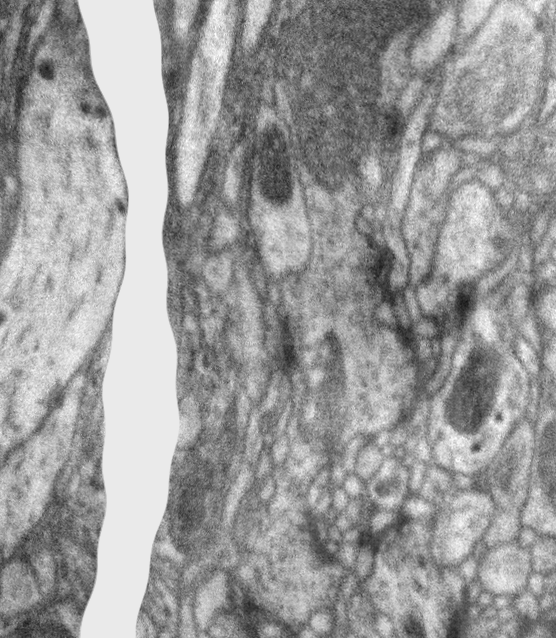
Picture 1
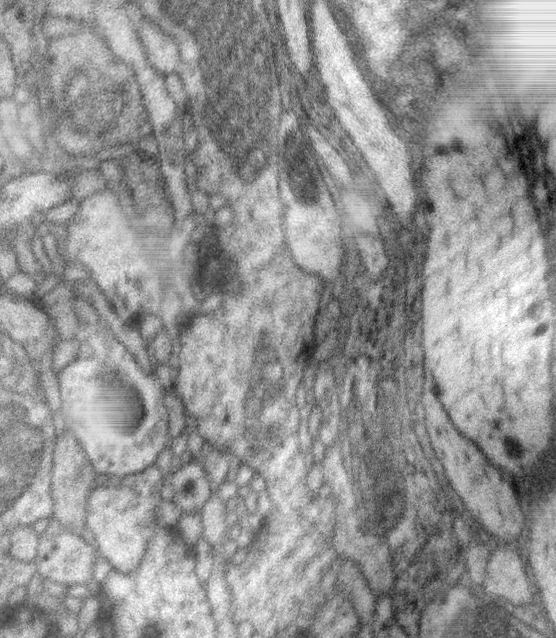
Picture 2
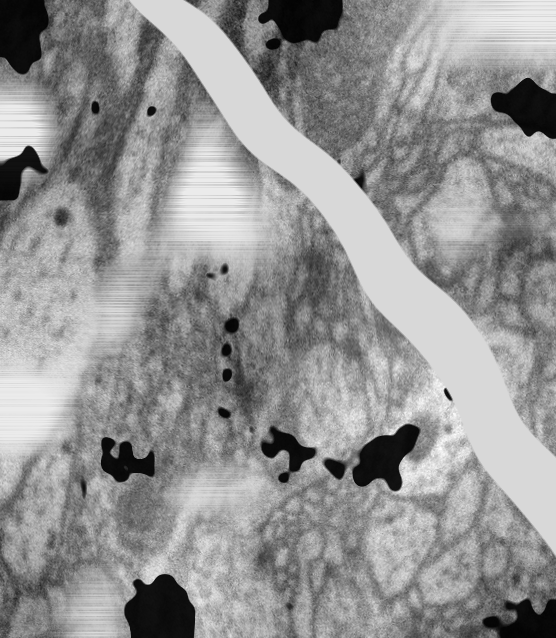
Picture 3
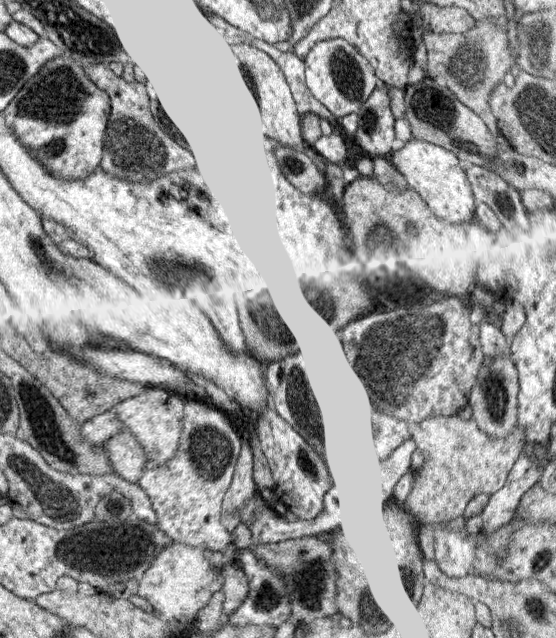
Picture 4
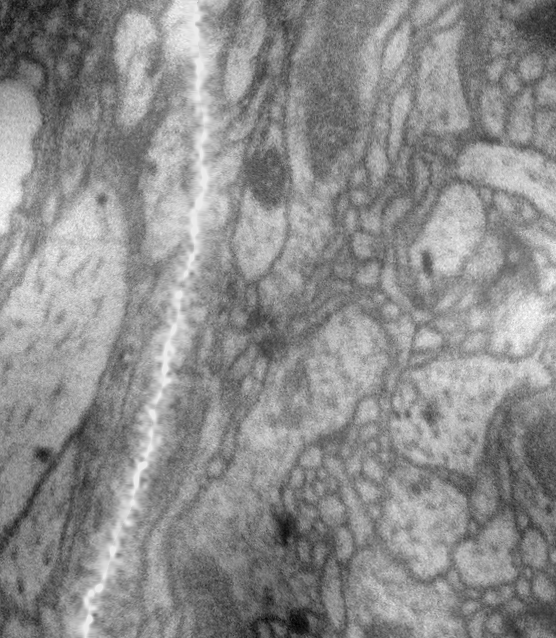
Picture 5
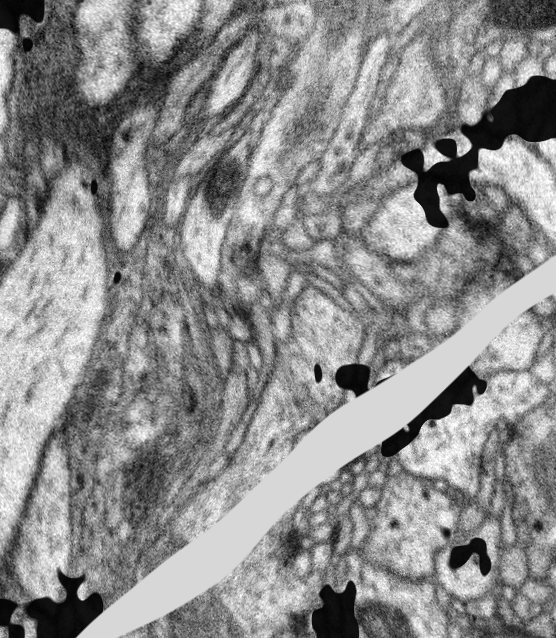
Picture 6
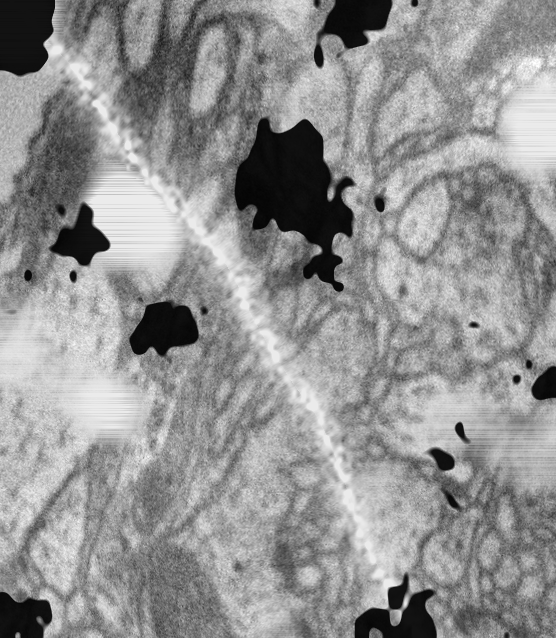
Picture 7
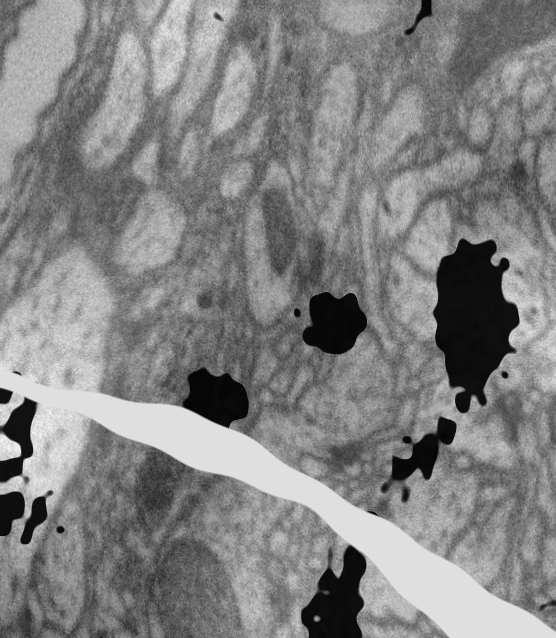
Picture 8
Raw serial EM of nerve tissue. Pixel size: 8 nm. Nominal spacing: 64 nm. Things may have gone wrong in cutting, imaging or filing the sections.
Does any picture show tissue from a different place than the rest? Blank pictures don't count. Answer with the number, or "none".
4

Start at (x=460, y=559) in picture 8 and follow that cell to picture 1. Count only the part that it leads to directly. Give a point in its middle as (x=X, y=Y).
(x=504, y=571)

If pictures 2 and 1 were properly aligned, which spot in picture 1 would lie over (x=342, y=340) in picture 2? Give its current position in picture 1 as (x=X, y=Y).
(x=254, y=348)

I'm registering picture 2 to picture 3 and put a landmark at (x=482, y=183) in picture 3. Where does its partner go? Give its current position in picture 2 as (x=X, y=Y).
(x=85, y=228)

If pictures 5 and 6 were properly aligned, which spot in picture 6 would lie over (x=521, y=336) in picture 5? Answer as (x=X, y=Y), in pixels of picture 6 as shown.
(x=518, y=350)

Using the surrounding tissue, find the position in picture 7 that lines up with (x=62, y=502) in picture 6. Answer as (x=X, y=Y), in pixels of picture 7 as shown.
(x=84, y=500)

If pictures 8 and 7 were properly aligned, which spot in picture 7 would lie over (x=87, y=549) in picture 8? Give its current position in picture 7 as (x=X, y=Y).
(x=85, y=529)

